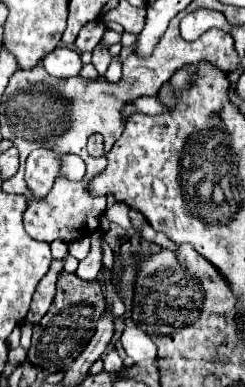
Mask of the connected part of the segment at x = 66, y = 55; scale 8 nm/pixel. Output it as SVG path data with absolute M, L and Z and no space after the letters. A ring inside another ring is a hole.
M57 47L53 50L53 53L47 53L47 55L41 59L41 65L47 69L49 75L67 79L67 77L79 75L83 63L81 63L79 55L77 55L73 49Z

